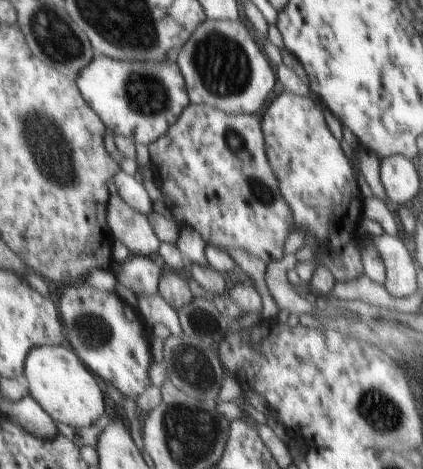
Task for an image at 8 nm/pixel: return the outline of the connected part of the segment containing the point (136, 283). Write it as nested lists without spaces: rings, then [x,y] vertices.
[[[131,255],[128,261],[121,263],[121,270],[115,275],[120,293],[126,297],[126,301],[130,301],[130,305],[134,305],[134,293],[136,295],[146,292],[147,294],[158,294],[159,281],[163,272],[163,264],[156,257]]]

